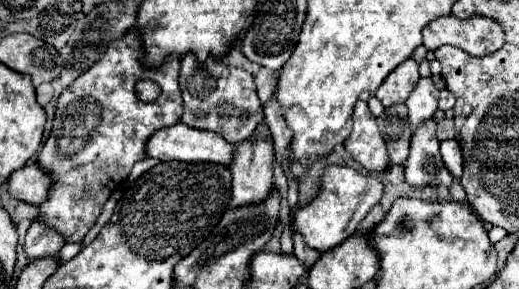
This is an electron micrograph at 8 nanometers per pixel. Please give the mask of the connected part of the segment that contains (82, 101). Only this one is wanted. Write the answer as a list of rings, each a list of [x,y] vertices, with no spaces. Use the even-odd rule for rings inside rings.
[[[129,31],[127,35],[117,39],[117,43],[111,43],[105,57],[97,61],[89,71],[79,75],[59,97],[49,141],[45,141],[37,159],[37,165],[51,177],[49,199],[45,199],[45,203],[39,205],[37,219],[45,227],[55,229],[59,235],[63,235],[65,243],[79,243],[85,237],[85,233],[93,227],[105,201],[131,173],[133,163],[147,157],[149,137],[155,131],[163,127],[171,127],[181,121],[183,99],[179,85],[179,61],[167,59],[167,63],[163,63],[161,69],[145,69],[139,63],[141,55],[143,53],[141,53],[139,35],[137,31]],[[145,79],[155,81],[161,87],[161,95],[151,103],[141,101],[135,91],[135,85]]]

